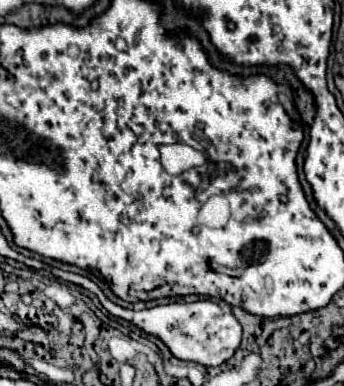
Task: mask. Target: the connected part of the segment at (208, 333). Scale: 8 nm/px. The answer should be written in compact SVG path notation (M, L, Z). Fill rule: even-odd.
M57 268L57 278L63 280L63 282L77 284L77 286L93 292L99 298L99 302L103 304L103 308L107 308L109 314L119 316L119 318L135 324L137 328L145 330L147 334L157 336L159 340L165 342L167 348L171 348L173 356L179 358L179 360L189 360L189 362L197 362L197 364L203 364L203 366L219 366L225 360L229 360L241 344L241 324L235 320L235 316L231 312L223 312L217 302L211 302L211 300L171 302L171 304L165 304L165 306L155 306L155 308L135 312L135 310L121 308L119 304L113 304L101 292L101 288L95 282L91 282L89 278L81 276L81 274L73 274L73 272L65 272L65 270Z

